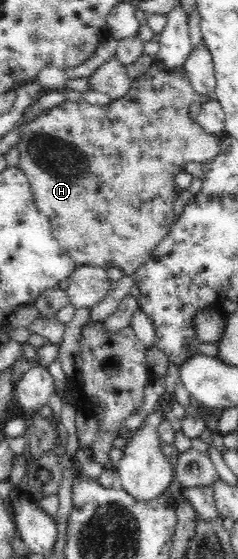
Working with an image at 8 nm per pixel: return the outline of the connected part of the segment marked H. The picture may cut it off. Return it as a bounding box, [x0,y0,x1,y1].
[16,60,222,276]

